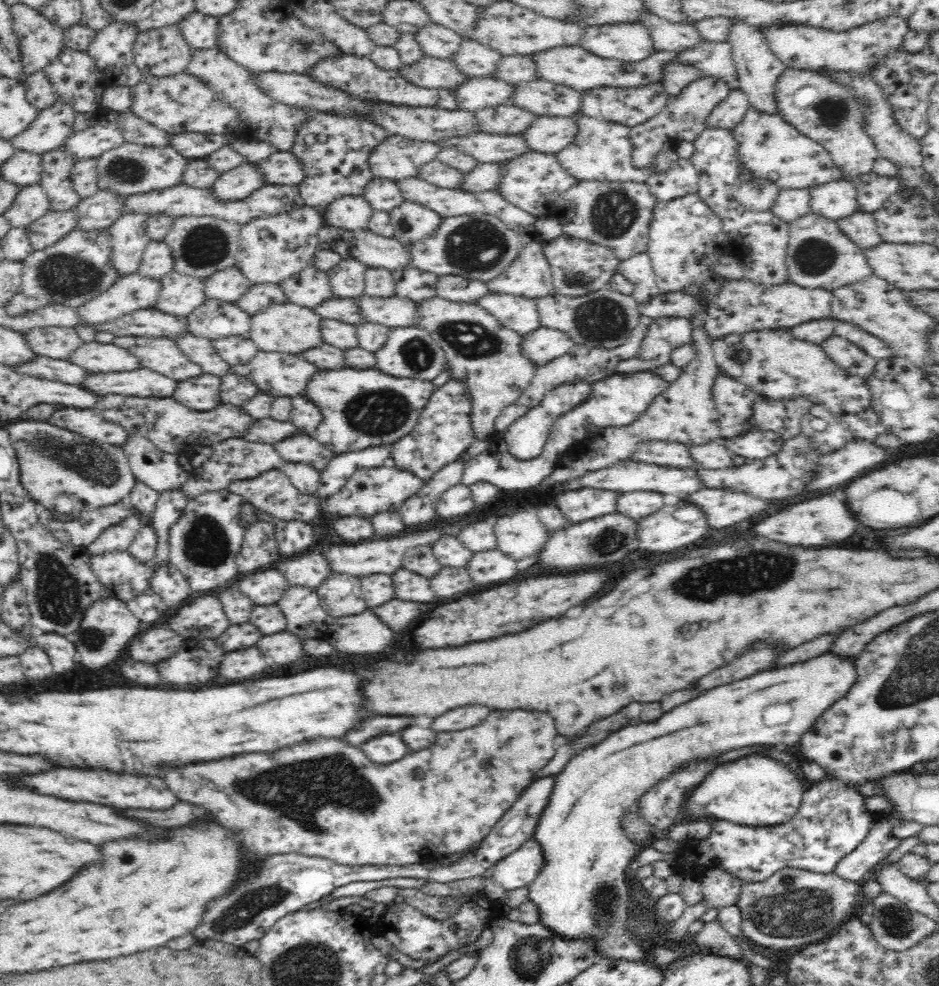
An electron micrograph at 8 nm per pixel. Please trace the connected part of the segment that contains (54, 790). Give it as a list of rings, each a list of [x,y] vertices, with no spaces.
[[[58,768],[36,776],[18,776],[12,778],[20,786],[30,786],[40,794],[58,796],[64,800],[84,800],[106,804],[114,808],[148,808],[148,810],[164,810],[172,808],[178,798],[168,790],[164,780],[150,778],[150,776],[130,776],[120,772],[106,772],[106,770],[76,770],[76,768]]]

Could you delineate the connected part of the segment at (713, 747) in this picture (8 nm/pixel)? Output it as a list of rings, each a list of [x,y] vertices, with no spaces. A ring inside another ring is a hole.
[[[822,654],[800,664],[758,672],[734,684],[708,690],[696,700],[666,712],[652,724],[626,726],[602,743],[588,746],[572,756],[564,770],[555,777],[552,794],[539,816],[534,834],[543,848],[545,861],[536,880],[529,886],[529,899],[539,908],[541,923],[566,939],[591,938],[601,956],[630,961],[646,960],[645,948],[626,935],[631,877],[628,865],[636,860],[636,844],[626,837],[620,825],[626,810],[636,798],[690,760],[704,760],[714,754],[754,744],[796,744],[802,734],[810,730],[816,718],[834,702],[844,698],[850,686],[858,680],[854,660],[856,658]]]

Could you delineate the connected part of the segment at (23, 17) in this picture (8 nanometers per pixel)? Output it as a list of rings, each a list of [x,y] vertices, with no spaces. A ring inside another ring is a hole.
[[[22,3],[10,7],[12,29],[18,37],[22,74],[33,75],[42,71],[64,48],[63,28],[50,23],[41,11],[34,10]]]

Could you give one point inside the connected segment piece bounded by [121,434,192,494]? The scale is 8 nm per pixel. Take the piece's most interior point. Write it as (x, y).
(160, 470)

